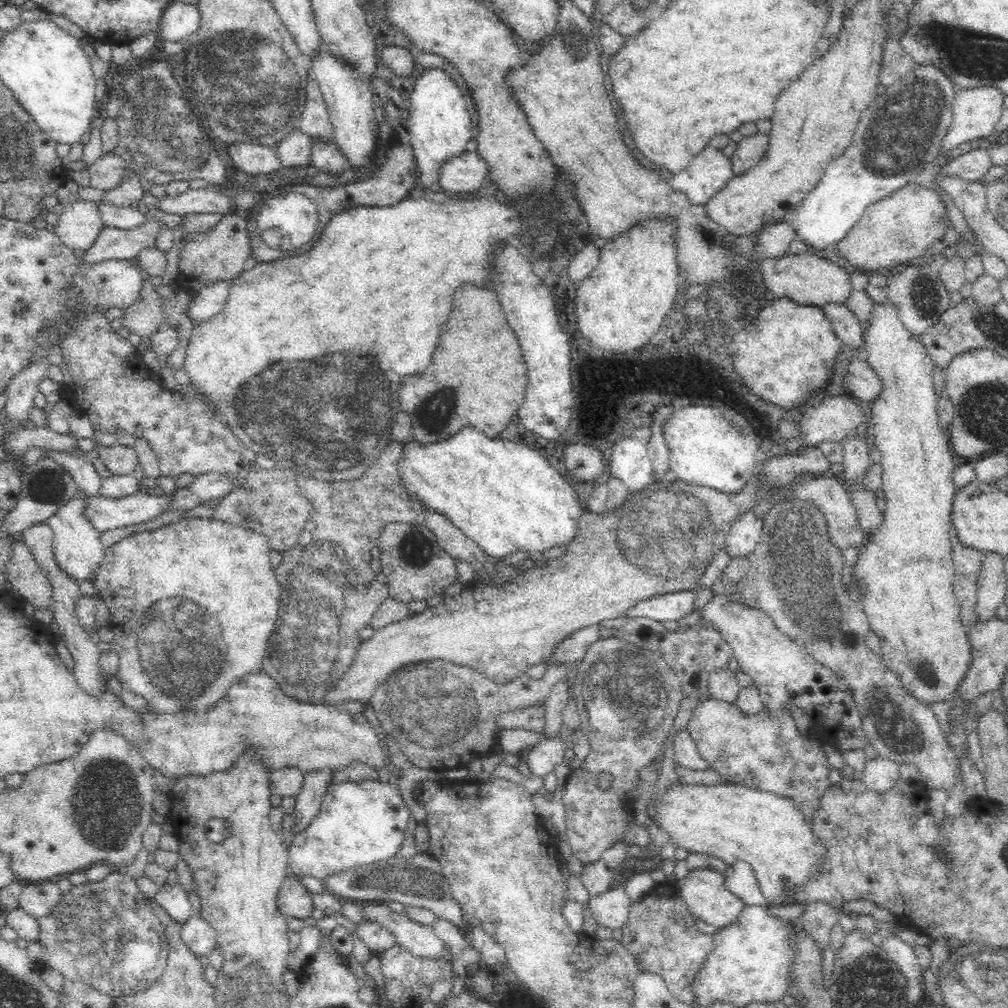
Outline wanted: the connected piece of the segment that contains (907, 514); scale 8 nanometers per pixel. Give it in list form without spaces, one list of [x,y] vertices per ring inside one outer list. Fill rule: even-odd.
[[[887,298],[884,302],[872,302],[872,310],[866,318],[867,326],[863,330],[864,348],[868,352],[867,364],[876,373],[880,379],[880,390],[876,394],[876,398],[872,400],[871,416],[868,420],[871,444],[877,446],[881,452],[881,466],[882,471],[882,486],[881,489],[885,494],[886,500],[885,515],[882,524],[878,527],[876,532],[873,532],[872,538],[865,546],[864,550],[860,551],[860,558],[857,564],[857,574],[865,580],[867,584],[867,591],[865,595],[861,596],[861,602],[864,605],[865,613],[869,618],[869,627],[878,638],[881,639],[880,657],[886,661],[886,666],[890,670],[894,670],[894,674],[898,677],[898,681],[903,686],[910,696],[918,700],[922,704],[926,704],[931,708],[931,704],[938,704],[938,702],[949,703],[949,705],[960,699],[961,682],[965,679],[967,672],[971,665],[971,646],[967,635],[967,627],[962,622],[961,605],[953,593],[954,569],[953,558],[951,551],[950,535],[953,528],[953,506],[958,491],[958,486],[955,483],[955,465],[952,461],[952,452],[948,445],[948,435],[939,424],[939,416],[937,413],[937,393],[934,387],[934,369],[933,361],[928,357],[925,347],[921,343],[920,335],[912,332],[906,328],[903,318],[901,318],[901,306],[897,303],[892,303],[892,299]]]

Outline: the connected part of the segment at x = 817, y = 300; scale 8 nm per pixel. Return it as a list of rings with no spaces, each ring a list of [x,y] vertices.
[[[814,250],[803,254],[784,254],[782,257],[755,261],[758,273],[762,275],[770,294],[787,297],[802,306],[819,306],[828,302],[845,303],[851,294],[851,283],[847,272],[832,260],[826,260]]]

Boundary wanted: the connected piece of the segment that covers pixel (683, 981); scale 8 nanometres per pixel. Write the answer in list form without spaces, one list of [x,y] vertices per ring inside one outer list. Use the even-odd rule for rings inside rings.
[[[658,882],[644,896],[632,901],[628,906],[628,918],[620,929],[620,941],[634,955],[640,970],[660,975],[680,1002],[692,1002],[690,986],[715,944],[713,935],[702,933],[696,926],[696,917],[676,883]]]

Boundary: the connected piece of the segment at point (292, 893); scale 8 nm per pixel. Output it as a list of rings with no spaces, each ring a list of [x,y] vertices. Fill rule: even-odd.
[[[293,873],[287,874],[280,882],[275,899],[278,910],[285,917],[305,919],[311,916],[314,908],[307,889]]]

